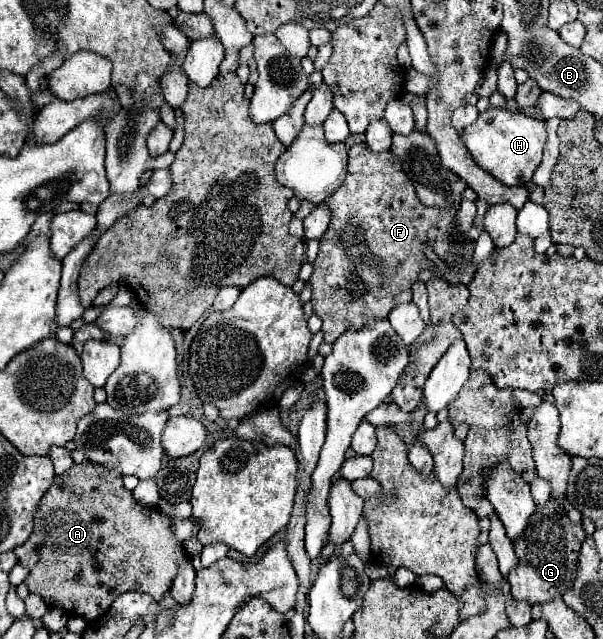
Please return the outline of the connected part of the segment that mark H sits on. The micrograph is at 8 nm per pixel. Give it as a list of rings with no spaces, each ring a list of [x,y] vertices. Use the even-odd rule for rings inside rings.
[[[488,108],[480,112],[478,120],[464,128],[462,142],[484,170],[506,186],[522,186],[532,180],[534,170],[542,162],[546,142],[546,122],[526,116],[524,112],[510,112],[504,108]]]

